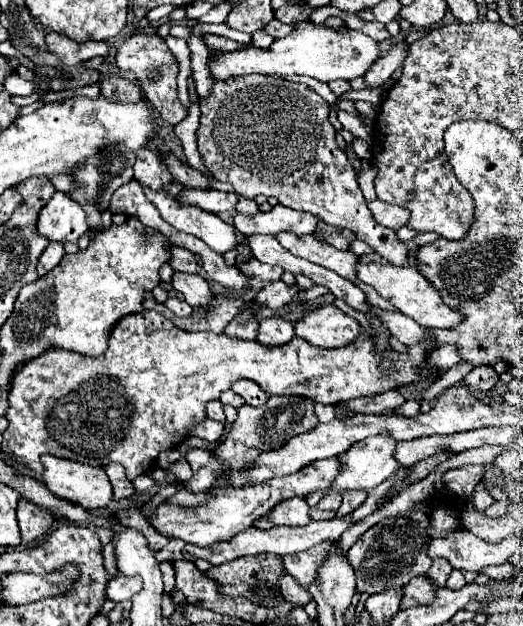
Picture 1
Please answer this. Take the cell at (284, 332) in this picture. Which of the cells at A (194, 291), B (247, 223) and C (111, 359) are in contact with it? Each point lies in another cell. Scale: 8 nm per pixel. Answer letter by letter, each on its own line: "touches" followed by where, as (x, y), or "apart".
A: apart
B: apart
C: touches (274, 345)

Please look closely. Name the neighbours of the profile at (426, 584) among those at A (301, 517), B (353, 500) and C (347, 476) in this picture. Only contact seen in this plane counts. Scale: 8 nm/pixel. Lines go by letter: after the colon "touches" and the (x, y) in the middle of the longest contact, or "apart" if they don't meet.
A: apart
B: apart
C: apart

